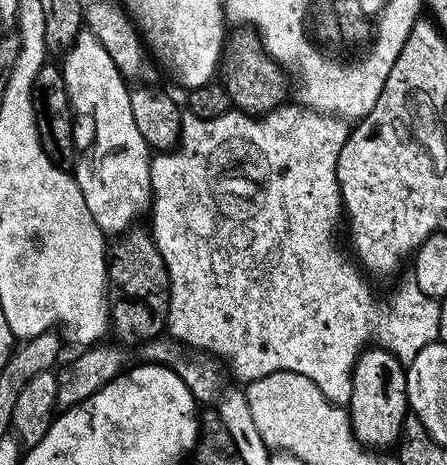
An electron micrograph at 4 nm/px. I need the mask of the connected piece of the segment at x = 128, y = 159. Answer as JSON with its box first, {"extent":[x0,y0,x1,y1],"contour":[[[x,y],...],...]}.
{"extent":[60,30,153,234],"contour":[[[83,30],[77,35],[69,51],[64,53],[63,60],[65,64],[60,65],[60,70],[73,107],[74,121],[79,122],[79,126],[74,127],[73,130],[73,137],[77,140],[79,149],[75,165],[77,185],[79,190],[83,190],[83,202],[87,202],[87,210],[91,210],[91,218],[95,218],[102,232],[124,234],[140,221],[137,219],[144,212],[146,215],[150,211],[153,203],[153,187],[149,173],[151,149],[143,134],[139,134],[139,126],[135,126],[135,114],[131,114],[130,85],[115,66],[111,54],[103,50],[99,38],[95,38],[95,34],[88,30]]]}

